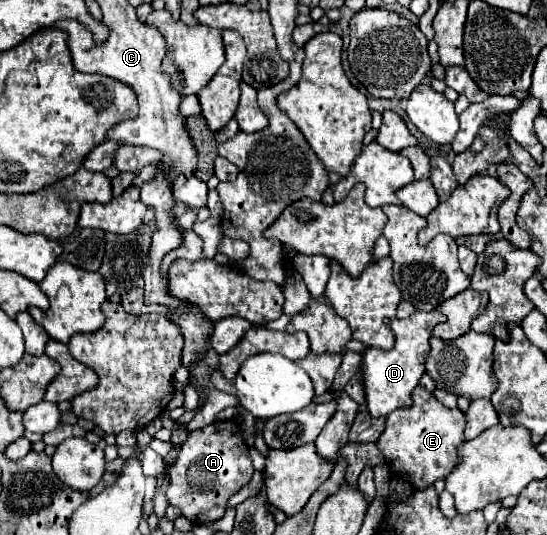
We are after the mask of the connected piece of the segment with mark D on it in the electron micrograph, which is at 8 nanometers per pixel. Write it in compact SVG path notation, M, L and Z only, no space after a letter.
M415 312L411 318L405 320L391 320L391 330L395 334L395 346L391 350L377 350L367 348L361 362L361 382L365 392L365 404L373 418L387 416L389 412L409 406L411 392L419 384L419 378L425 374L425 358L429 354L429 338L433 334L435 324L443 322L445 318L439 312Z

